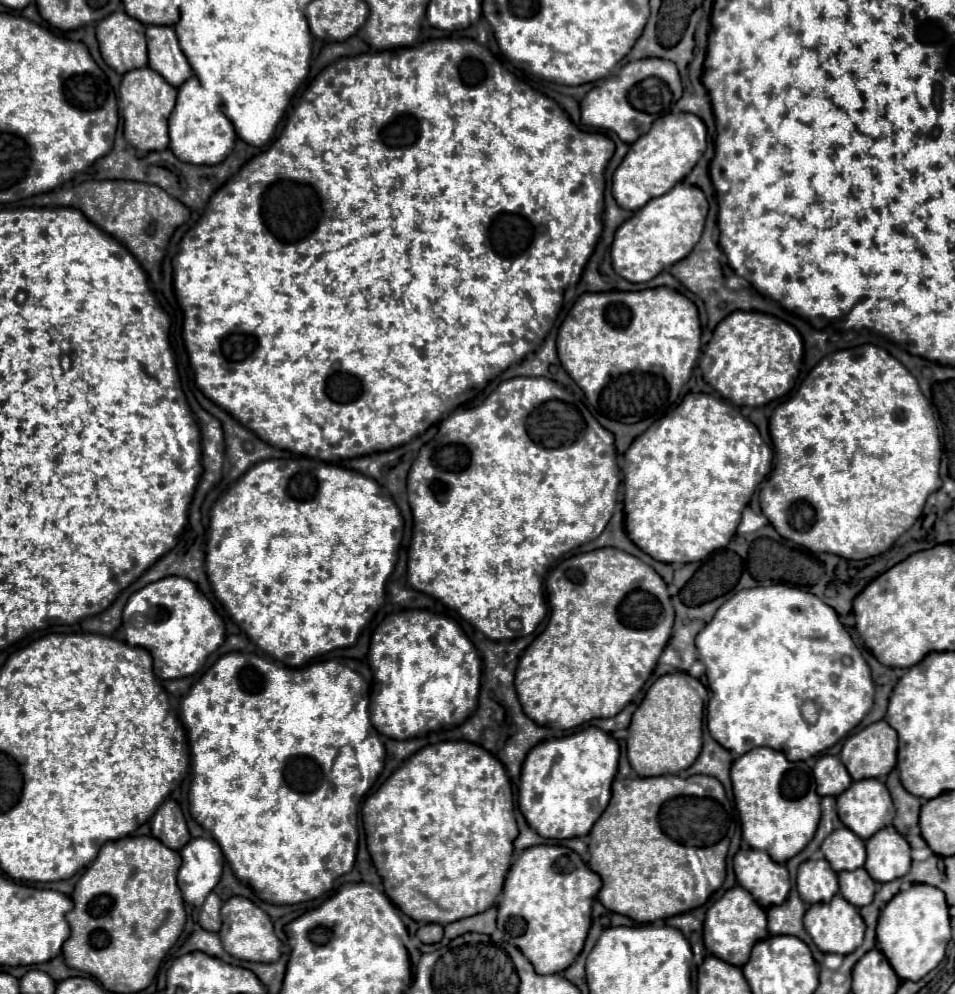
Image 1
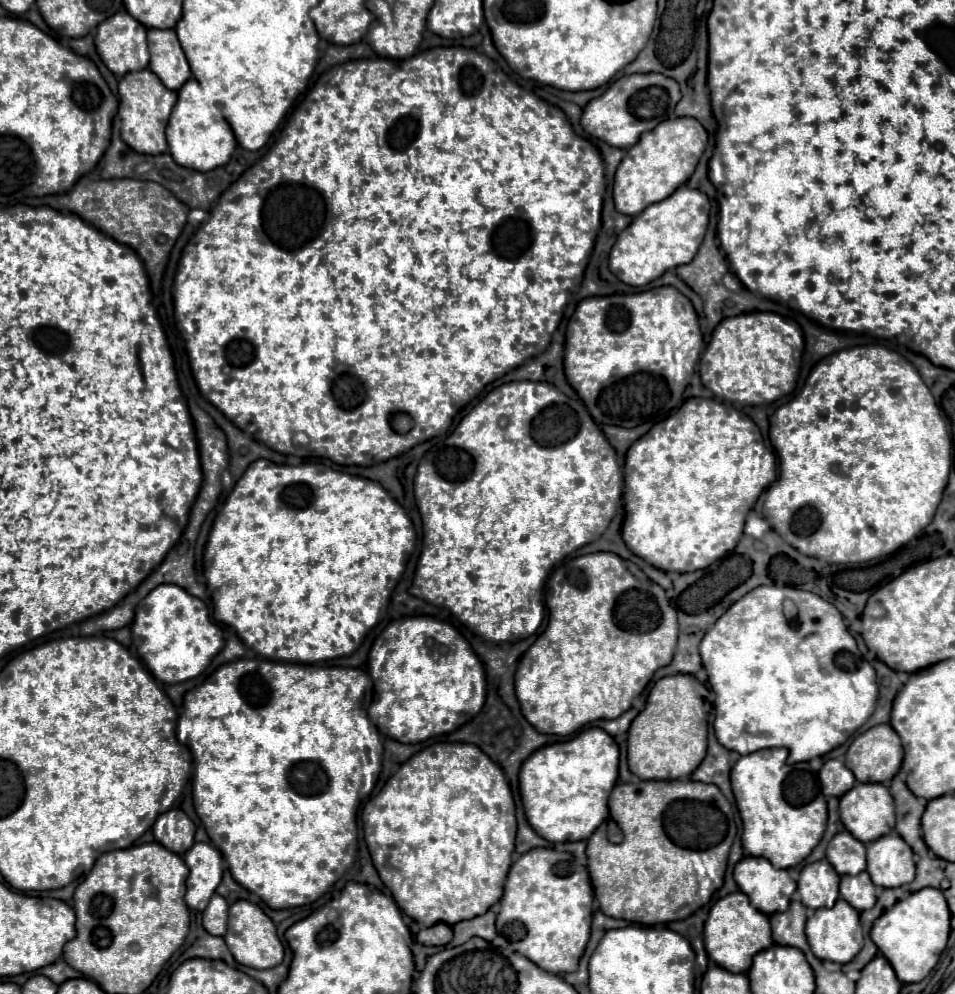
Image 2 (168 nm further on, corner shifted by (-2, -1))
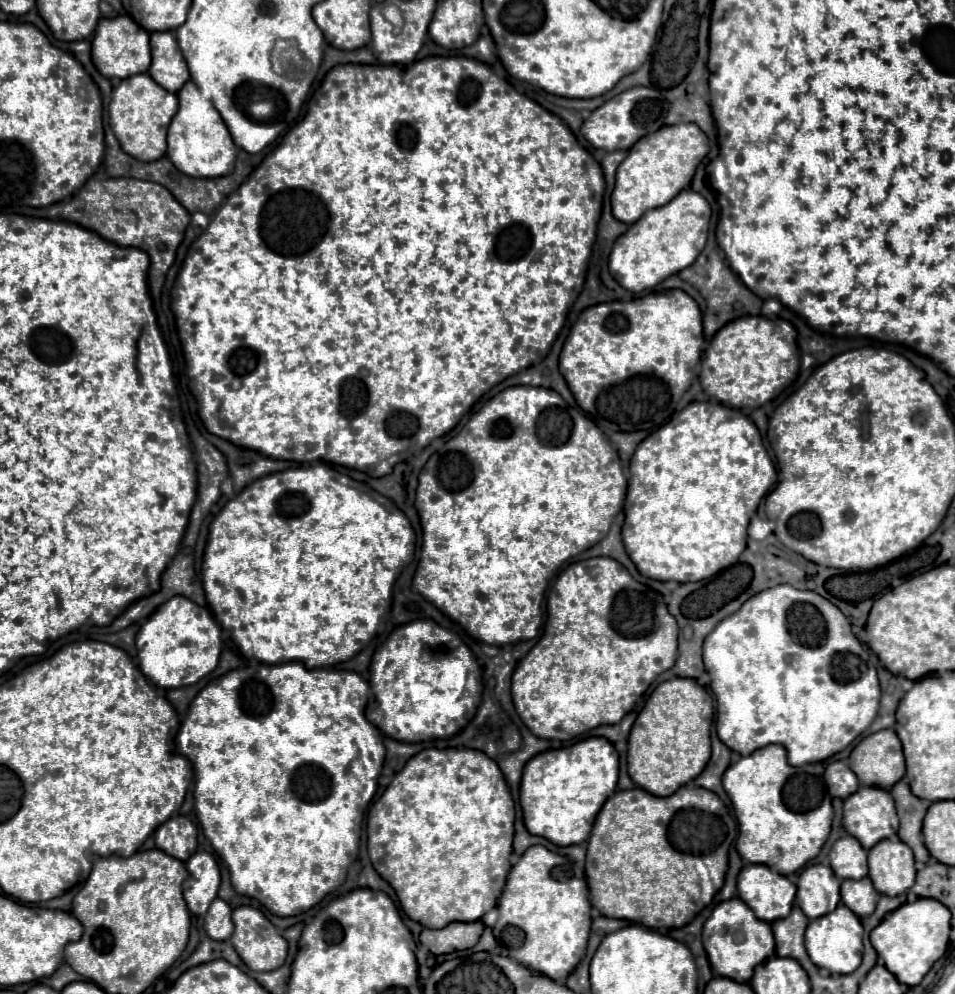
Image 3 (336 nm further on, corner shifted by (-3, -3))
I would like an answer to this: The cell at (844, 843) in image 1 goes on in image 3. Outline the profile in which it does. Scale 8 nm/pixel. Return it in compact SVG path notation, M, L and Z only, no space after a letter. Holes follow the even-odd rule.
M853 836L839 838L833 844L829 862L839 880L861 880L867 876L867 850Z

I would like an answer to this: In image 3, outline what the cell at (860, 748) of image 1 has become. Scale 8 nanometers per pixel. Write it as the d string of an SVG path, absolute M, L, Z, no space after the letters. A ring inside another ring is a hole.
M879 730L863 738L847 762L863 786L889 790L905 776L905 756L895 730Z

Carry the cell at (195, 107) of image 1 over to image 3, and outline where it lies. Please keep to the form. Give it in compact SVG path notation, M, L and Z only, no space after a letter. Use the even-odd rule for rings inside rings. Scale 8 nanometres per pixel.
M191 80L177 92L177 98L179 110L173 116L167 134L169 160L177 166L177 170L189 174L191 178L219 178L231 174L237 156L237 146L219 110L215 110L213 102L209 98L204 98L201 90Z

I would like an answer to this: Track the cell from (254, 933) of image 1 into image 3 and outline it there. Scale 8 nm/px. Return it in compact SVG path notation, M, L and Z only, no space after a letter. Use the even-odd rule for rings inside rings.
M239 906L233 910L235 932L231 944L251 970L275 970L287 958L287 940L261 910Z

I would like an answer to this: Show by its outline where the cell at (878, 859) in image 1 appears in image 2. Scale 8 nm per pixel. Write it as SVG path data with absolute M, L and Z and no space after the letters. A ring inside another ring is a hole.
M896 834L868 842L868 874L882 888L896 888L914 880L914 852Z

